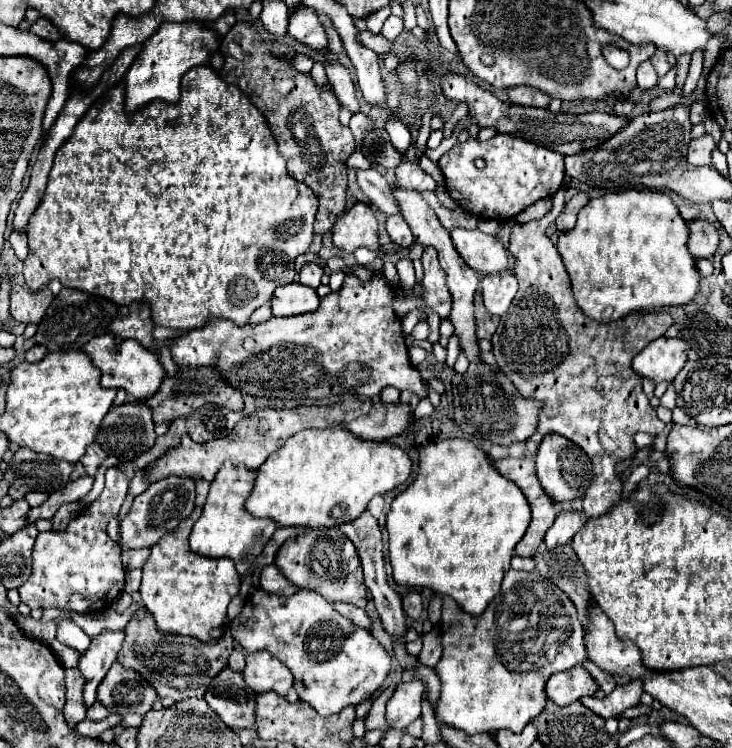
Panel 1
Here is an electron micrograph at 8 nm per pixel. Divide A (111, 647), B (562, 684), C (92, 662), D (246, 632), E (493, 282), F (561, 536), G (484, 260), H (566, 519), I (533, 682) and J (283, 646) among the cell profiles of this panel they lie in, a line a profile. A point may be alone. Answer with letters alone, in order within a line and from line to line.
A C
B
D J
E
F H
G
I

